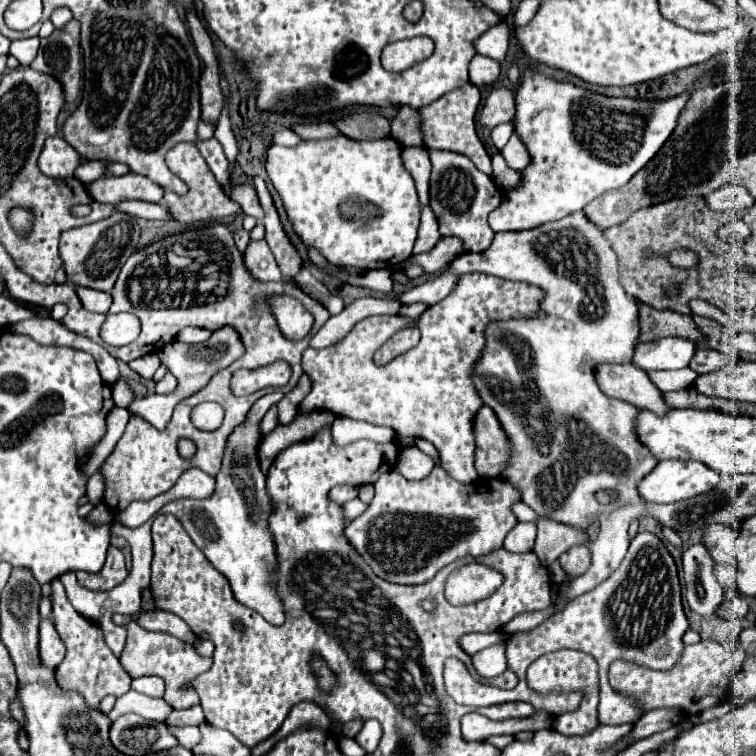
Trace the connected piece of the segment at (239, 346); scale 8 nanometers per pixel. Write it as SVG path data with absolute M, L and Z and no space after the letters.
M220 327L204 343L188 345L182 341L174 341L174 343L168 343L168 347L164 347L162 351L158 351L158 355L160 355L162 363L168 365L168 371L178 379L178 395L182 401L206 385L204 375L212 377L220 369L224 369L224 367L232 365L236 359L240 359L244 355L244 343L240 339L240 333L234 327Z

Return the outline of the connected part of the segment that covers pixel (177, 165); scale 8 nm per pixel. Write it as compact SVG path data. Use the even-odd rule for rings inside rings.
M186 141L186 143L178 143L174 145L168 153L166 153L166 165L168 169L178 175L186 185L188 185L188 195L177 196L172 192L165 192L163 199L168 207L168 213L170 213L170 219L172 221L178 221L178 223L184 223L188 227L192 227L194 223L216 223L216 221L222 221L226 217L234 217L234 215L240 215L242 213L242 207L238 203L234 203L222 189L222 185L216 181L214 173L210 171L208 163L204 161L204 157L200 155L198 147L192 143L192 141Z

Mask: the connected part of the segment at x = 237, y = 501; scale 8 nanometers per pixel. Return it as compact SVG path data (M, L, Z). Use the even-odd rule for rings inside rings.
M270 393L260 397L252 409L246 413L246 419L230 433L222 467L216 475L216 489L208 499L178 499L170 501L160 509L158 515L172 513L184 529L188 531L190 539L196 547L206 555L206 559L230 581L232 593L236 593L236 601L248 609L260 613L268 623L280 625L284 623L284 607L270 587L276 569L274 557L274 543L268 535L268 495L266 495L266 477L260 469L258 461L258 447L262 441L260 423L266 415L268 407L280 401L280 393Z

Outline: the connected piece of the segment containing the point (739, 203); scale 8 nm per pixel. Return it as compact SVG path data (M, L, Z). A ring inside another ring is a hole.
M728 183L728 185L712 191L710 195L706 195L704 201L706 201L708 209L712 209L712 211L744 211L744 209L752 207L754 197L748 193L746 187Z

